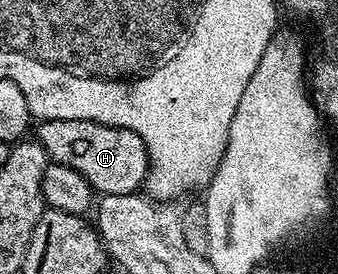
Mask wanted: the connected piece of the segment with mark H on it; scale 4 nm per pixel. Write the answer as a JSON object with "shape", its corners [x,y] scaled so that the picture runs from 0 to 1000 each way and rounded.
{"shape":[[[136,438],[112,464],[118,467],[109,471],[107,493],[101,478],[101,507],[130,533],[145,584],[195,602],[207,617],[231,617],[231,631],[260,653],[275,701],[296,712],[388,712],[429,679],[438,646],[438,547],[408,485],[260,438]]]}

